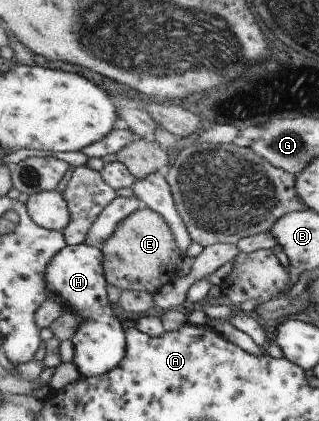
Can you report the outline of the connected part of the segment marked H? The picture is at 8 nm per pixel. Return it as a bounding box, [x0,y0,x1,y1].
[46,243,128,378]

